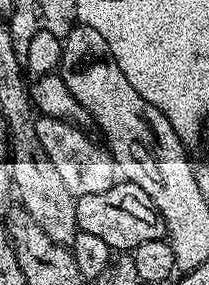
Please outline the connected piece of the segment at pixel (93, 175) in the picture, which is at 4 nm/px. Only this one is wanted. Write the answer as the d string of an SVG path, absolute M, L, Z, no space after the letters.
M40 115L35 122L35 136L44 154L49 162L53 162L53 166L57 166L61 182L65 182L69 194L76 198L85 194L101 194L101 190L109 190L117 182L115 160L110 151L98 139L95 141L93 137L86 136L79 128L82 127L78 123L45 115Z

